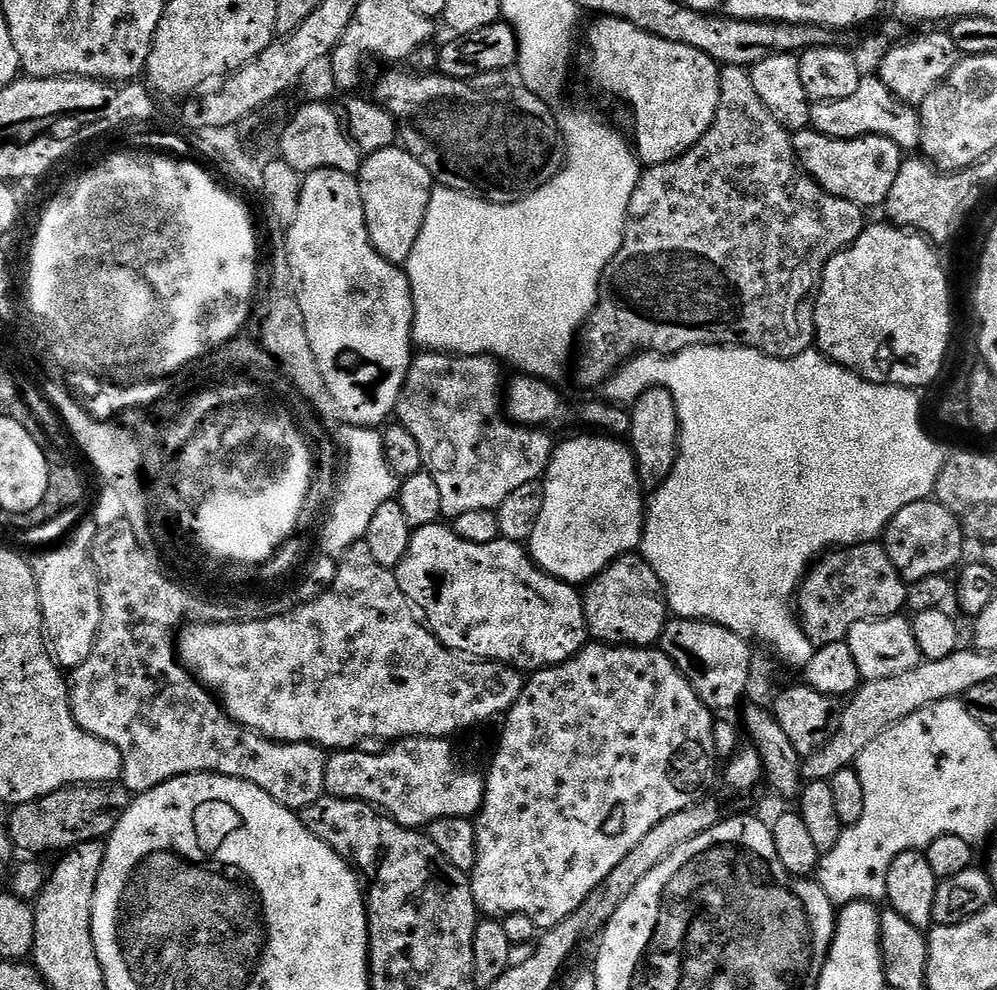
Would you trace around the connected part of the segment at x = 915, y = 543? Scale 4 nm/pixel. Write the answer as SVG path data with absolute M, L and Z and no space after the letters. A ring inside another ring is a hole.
M932 498L902 506L884 529L882 543L890 562L894 562L898 574L906 582L950 573L952 567L955 569L961 563L960 555L966 547L960 516Z

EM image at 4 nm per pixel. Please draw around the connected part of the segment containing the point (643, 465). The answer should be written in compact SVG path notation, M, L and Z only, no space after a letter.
M651 388L643 392L631 407L628 444L636 460L636 473L641 489L648 494L660 488L673 472L679 455L680 417L673 396L665 388Z

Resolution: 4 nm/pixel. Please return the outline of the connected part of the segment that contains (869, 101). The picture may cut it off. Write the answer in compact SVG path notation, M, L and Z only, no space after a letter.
M876 74L861 78L858 90L850 94L850 98L813 103L810 128L813 132L821 132L839 140L853 140L859 136L881 136L890 138L890 142L894 142L902 150L916 150L920 146L919 111L913 105L899 100Z

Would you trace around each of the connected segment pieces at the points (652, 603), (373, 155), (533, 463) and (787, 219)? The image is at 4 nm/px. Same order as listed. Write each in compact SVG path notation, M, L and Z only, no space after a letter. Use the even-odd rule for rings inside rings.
M643 555L619 556L589 580L582 592L584 622L589 637L602 644L623 644L625 648L651 648L659 645L662 630L670 619L664 588L658 574L644 561Z
M393 146L386 150L369 152L363 157L358 173L362 206L366 214L366 226L370 234L370 242L379 256L391 264L407 265L410 254L414 250L414 242L418 242L418 234L422 234L422 222L426 222L426 210L430 206L434 181L430 170L418 162L403 146Z
M430 351L409 363L394 416L403 428L414 434L414 442L422 450L423 471L434 478L438 495L442 497L441 517L455 518L470 510L495 510L514 490L537 483L548 471L554 440L543 428L521 428L505 419L499 367L491 356L454 356Z
M724 66L720 70L720 101L718 102L718 110L714 122L710 126L710 130L706 130L703 138L697 142L694 147L686 154L682 154L678 159L671 160L665 164L658 164L649 167L647 170L641 171L640 181L634 190L634 194L630 198L630 206L628 207L628 219L624 221L624 237L622 238L622 246L618 250L618 254L614 254L614 258L606 266L606 270L600 275L600 295L596 297L596 309L588 316L587 322L578 333L578 343L574 348L574 372L576 368L576 380L586 387L592 388L603 385L621 366L628 363L637 354L675 354L684 352L687 348L707 348L709 346L732 346L737 348L759 348L768 356L773 356L779 360L789 360L798 354L809 351L813 347L816 339L816 327L814 326L814 297L818 291L820 283L820 275L824 273L824 268L830 262L830 258L837 256L843 248L849 248L859 236L864 232L866 227L865 209L860 208L854 202L846 202L842 198L832 196L826 190L822 190L822 186L818 186L809 176L804 175L804 169L796 163L796 155L792 149L792 137L782 126L778 126L778 122L774 122L774 118L770 114L770 110L766 110L766 106L762 106L762 98L758 98L758 94L754 94L754 82L752 81L751 71L747 68L739 68L738 66Z

